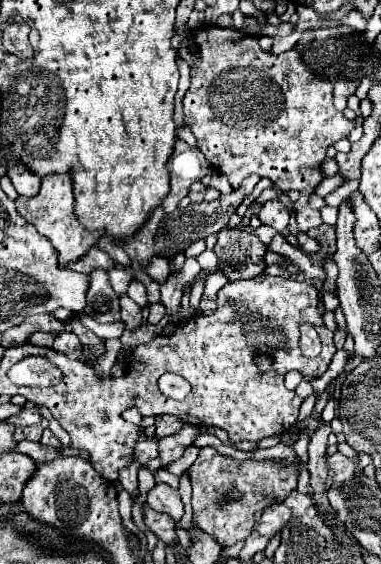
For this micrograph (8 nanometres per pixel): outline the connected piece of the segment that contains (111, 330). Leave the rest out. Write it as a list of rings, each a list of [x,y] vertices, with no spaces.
[[[82,311],[80,313],[73,313],[74,317],[78,317],[81,323],[84,323],[88,329],[92,329],[98,337],[102,339],[112,339],[112,337],[120,337],[124,333],[124,323],[118,321],[118,323],[98,323],[98,321],[92,321],[88,315],[84,315]]]

